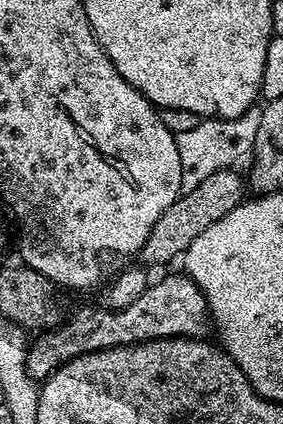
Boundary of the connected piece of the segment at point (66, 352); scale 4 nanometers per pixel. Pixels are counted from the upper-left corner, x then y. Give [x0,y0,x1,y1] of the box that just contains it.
[25,272,211,379]

